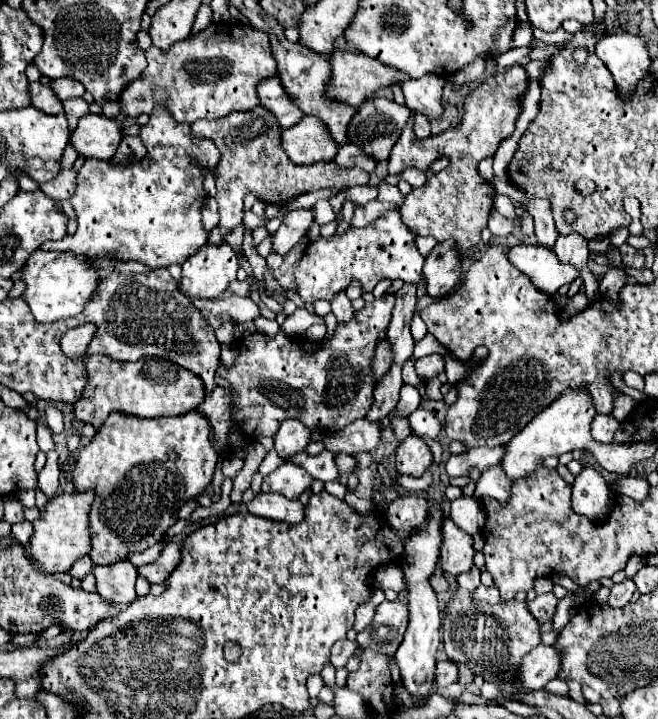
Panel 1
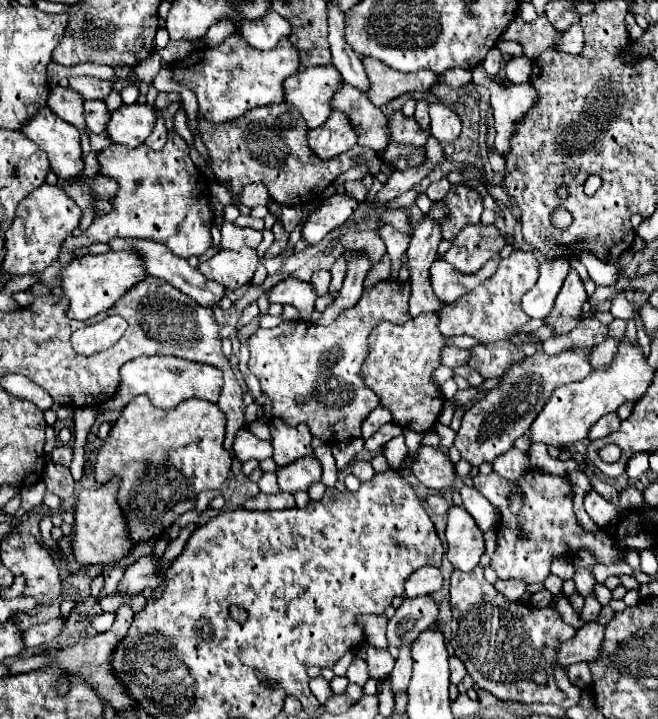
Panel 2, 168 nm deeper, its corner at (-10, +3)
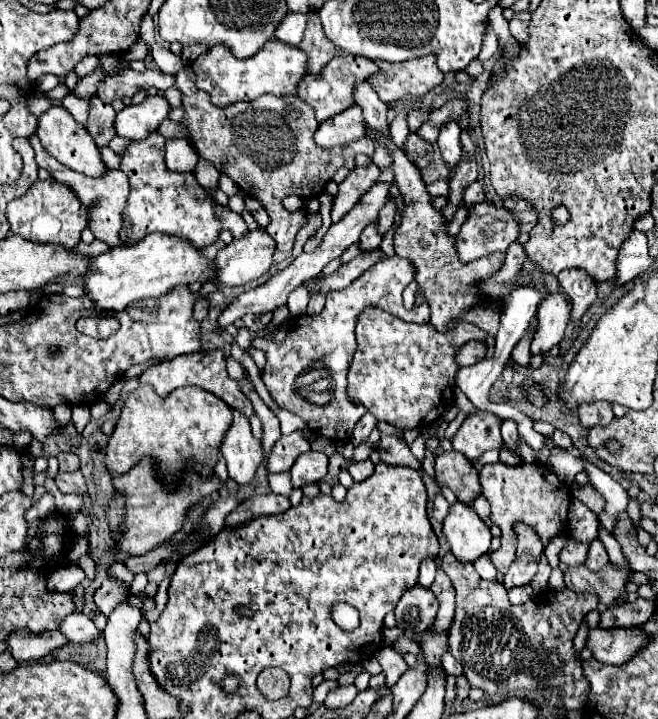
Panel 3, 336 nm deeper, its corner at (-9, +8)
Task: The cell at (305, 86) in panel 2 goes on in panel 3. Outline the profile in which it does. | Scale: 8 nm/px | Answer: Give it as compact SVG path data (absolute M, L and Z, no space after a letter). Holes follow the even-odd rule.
M337 55L335 59L331 59L323 67L323 71L319 75L307 73L299 81L297 95L315 109L315 115L317 115L319 121L325 121L325 119L331 119L337 113L345 111L347 107L351 107L353 105L353 87L355 87L355 83L365 81L375 71L379 71L379 67L371 59L363 59L359 55Z

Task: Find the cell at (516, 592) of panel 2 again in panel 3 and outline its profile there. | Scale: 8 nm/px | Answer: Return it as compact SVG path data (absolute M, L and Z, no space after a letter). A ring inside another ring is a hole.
M517 523L515 533L517 533L517 537L527 537L527 543L519 545L517 559L503 577L505 589L513 589L513 587L519 587L519 585L531 583L533 575L537 573L539 557L543 553L543 543L541 543L539 535L535 533L535 529L531 529L525 523Z

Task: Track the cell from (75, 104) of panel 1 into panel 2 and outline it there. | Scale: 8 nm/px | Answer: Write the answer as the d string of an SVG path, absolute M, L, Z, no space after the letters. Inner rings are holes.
M88 100L84 104L84 118L86 118L86 126L90 132L104 134L108 126L108 118L110 118L110 112L104 100Z

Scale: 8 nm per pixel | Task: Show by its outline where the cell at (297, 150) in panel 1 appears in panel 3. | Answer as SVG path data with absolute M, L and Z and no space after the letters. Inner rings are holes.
M351 105L343 113L319 123L315 131L315 143L323 149L343 147L365 135L365 119L359 105Z

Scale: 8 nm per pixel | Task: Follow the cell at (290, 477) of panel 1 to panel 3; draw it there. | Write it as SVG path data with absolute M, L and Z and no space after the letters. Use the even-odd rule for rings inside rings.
M308 451L299 455L291 467L293 487L303 487L305 483L317 483L327 475L328 457L317 451Z

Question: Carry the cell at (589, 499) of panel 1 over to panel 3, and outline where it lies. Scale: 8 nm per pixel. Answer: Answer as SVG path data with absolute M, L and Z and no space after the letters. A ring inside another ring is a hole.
M575 499L571 503L571 511L569 511L569 523L567 523L569 535L577 541L585 541L591 543L597 537L599 531L599 519L597 515L583 505L579 499Z

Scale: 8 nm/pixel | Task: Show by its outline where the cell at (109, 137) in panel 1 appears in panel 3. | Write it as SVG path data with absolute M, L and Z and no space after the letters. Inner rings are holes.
M145 97L139 105L129 105L115 117L115 131L129 141L141 141L151 135L169 115L165 97Z

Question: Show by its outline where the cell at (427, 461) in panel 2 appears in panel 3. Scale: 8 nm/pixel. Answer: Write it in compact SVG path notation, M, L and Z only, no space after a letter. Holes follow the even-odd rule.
M441 451L435 457L435 481L439 487L449 487L465 505L481 493L475 467L457 451Z

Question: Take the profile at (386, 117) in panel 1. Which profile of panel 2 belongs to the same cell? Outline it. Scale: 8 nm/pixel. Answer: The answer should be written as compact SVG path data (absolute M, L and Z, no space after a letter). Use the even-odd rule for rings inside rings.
M396 112L390 116L390 142L402 142L402 144L414 144L424 146L430 138L430 132L422 130L414 118L406 118L402 112Z

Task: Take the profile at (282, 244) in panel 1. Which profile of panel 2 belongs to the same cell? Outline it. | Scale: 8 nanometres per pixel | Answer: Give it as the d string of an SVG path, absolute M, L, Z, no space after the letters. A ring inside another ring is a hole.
M348 192L330 196L306 220L304 230L302 230L302 240L310 242L310 244L318 244L328 232L340 228L356 212L358 206L360 206L360 202Z

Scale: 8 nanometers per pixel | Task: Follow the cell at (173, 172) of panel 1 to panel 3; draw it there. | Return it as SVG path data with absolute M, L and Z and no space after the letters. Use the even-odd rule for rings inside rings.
M149 135L143 141L131 143L121 153L119 169L129 175L131 195L123 211L123 223L119 232L126 245L139 242L149 233L165 233L187 239L193 247L201 249L217 241L221 227L228 229L235 239L244 237L249 229L243 217L230 209L215 207L211 195L197 183L193 173L169 171L165 165L165 139L161 135Z

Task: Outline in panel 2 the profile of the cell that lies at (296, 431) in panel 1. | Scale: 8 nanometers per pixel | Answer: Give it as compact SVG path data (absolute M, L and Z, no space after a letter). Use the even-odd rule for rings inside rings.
M276 418L270 422L270 434L272 434L272 446L274 446L272 458L278 468L284 468L286 464L292 464L298 458L304 458L312 452L310 448L312 434L306 424L286 426L280 418Z

